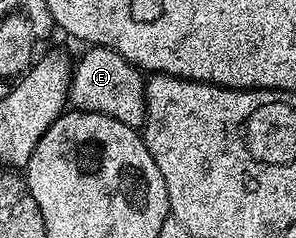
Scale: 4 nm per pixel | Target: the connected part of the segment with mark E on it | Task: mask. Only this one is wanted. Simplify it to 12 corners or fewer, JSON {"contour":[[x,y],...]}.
{"contour":[[111,47],[73,64],[68,103],[138,129],[146,79]]}

